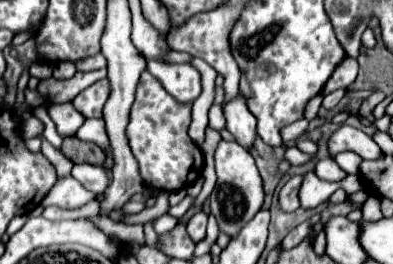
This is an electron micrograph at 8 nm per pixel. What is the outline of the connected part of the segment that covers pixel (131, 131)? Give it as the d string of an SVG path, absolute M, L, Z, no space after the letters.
M148 71L142 73L136 101L132 107L130 123L128 123L128 139L134 157L140 163L140 175L144 183L152 189L178 191L194 183L204 167L204 155L198 145L188 135L190 125L190 107L182 107L174 103L174 97L160 87L158 79L154 79Z

